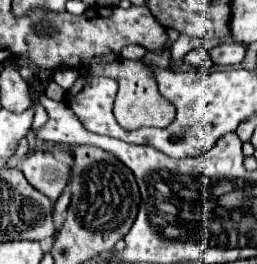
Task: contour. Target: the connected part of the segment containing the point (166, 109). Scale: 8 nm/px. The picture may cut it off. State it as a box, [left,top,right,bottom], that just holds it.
[97,59,175,129]

